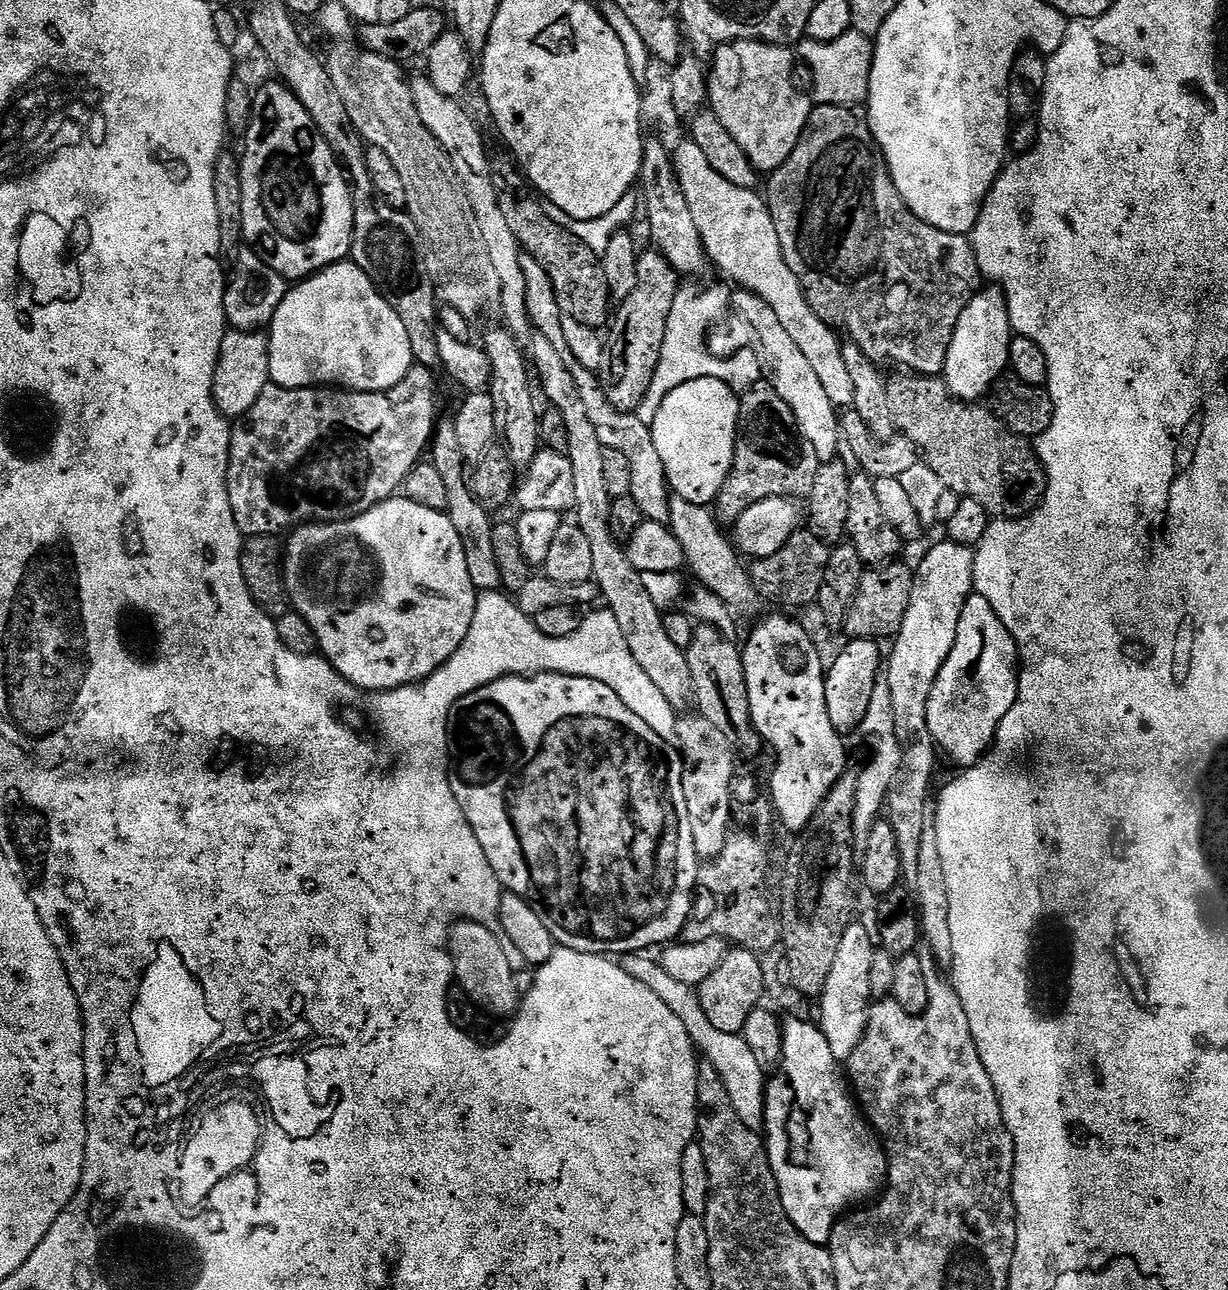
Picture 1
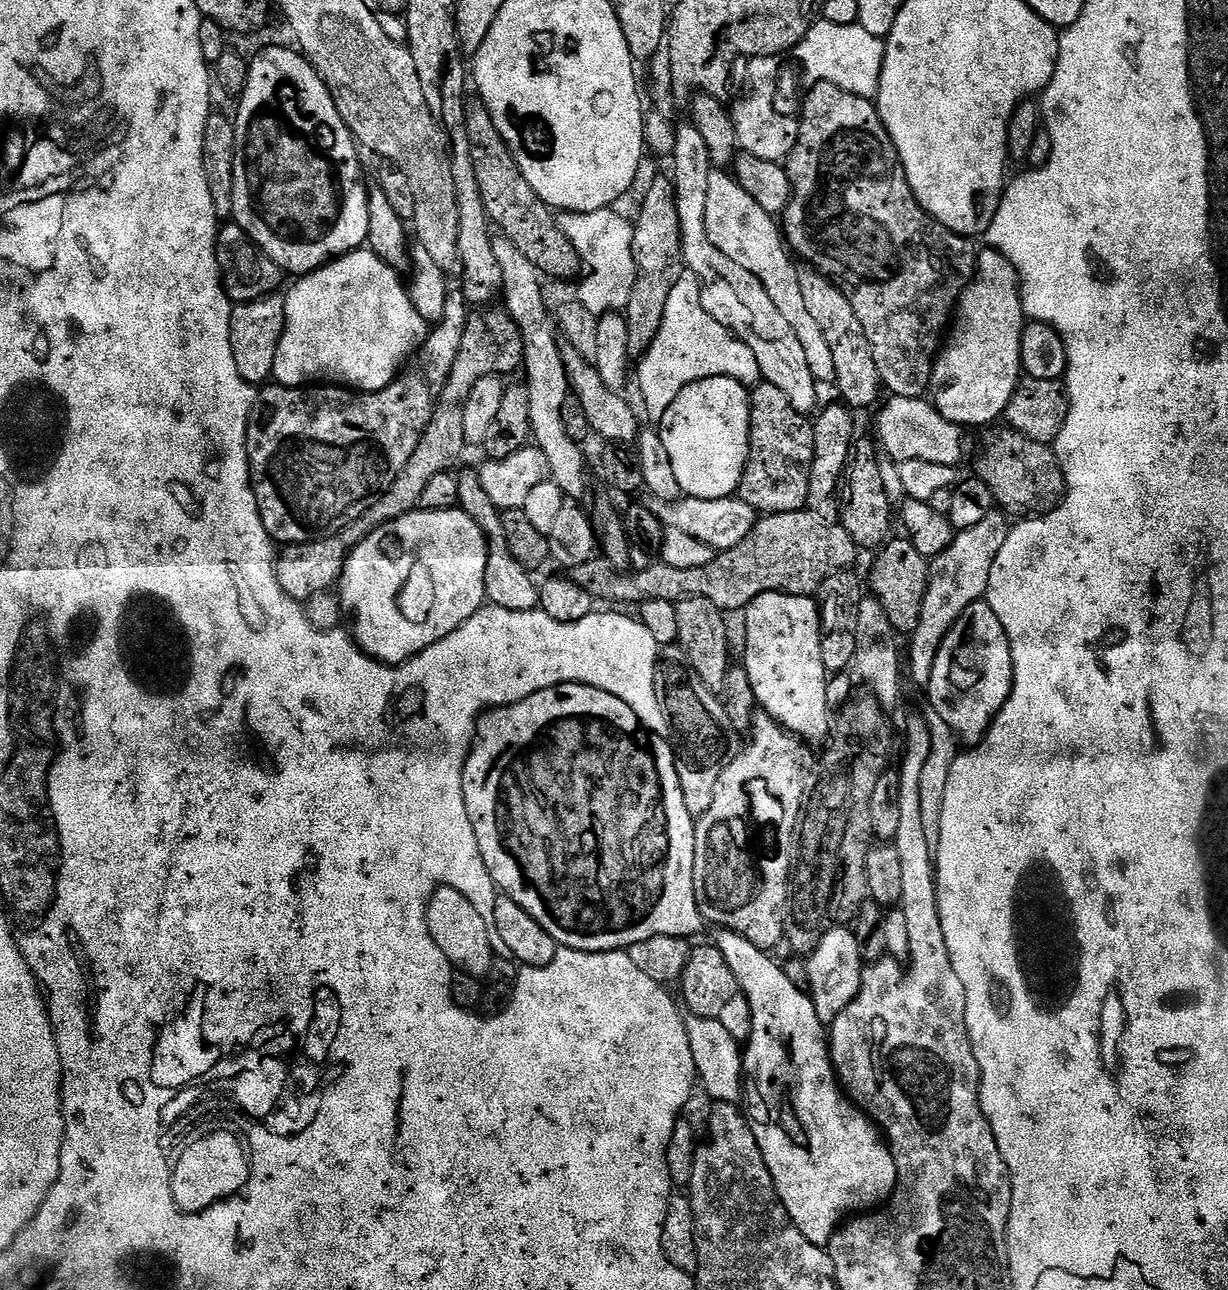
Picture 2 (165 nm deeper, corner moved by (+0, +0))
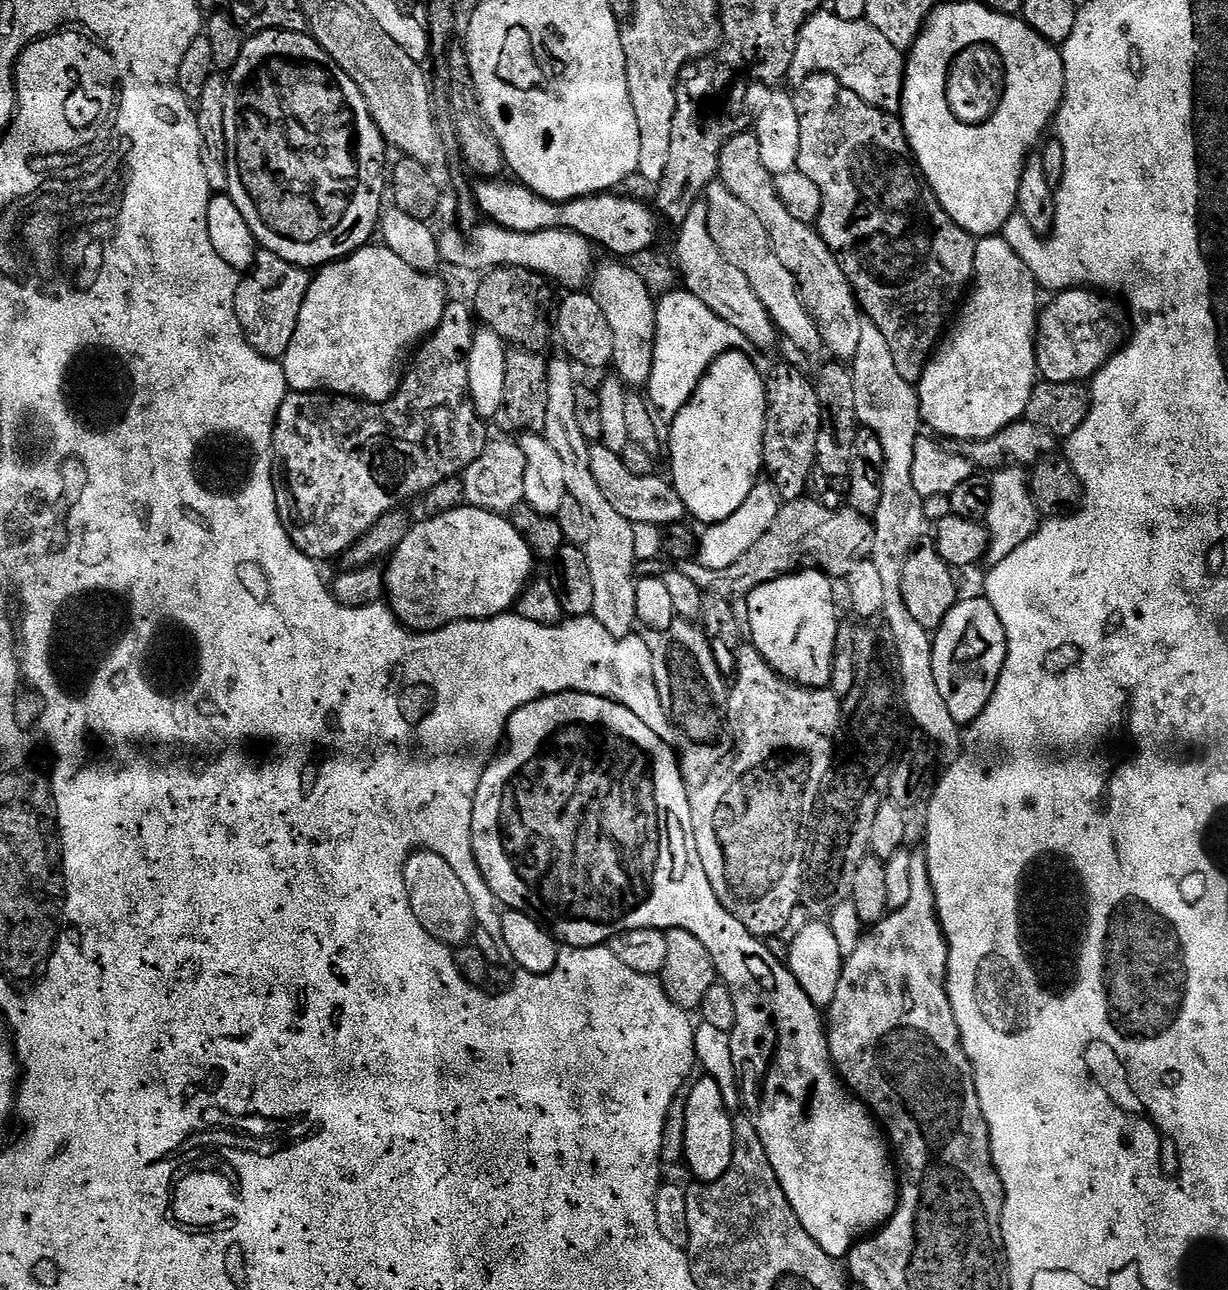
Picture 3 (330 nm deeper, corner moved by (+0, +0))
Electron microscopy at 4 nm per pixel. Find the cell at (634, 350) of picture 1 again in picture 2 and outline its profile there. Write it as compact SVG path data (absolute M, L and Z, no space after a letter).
M667 175L658 177L649 186L648 193L640 204L640 213L634 216L632 229L636 285L630 294L626 319L630 330L630 353L633 357L640 358L652 345L662 326L662 314L666 314L666 301L670 298L670 290L674 290L674 282L678 282L678 278L686 270L676 190Z

